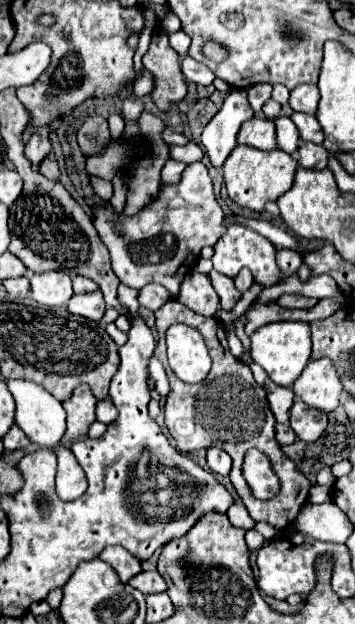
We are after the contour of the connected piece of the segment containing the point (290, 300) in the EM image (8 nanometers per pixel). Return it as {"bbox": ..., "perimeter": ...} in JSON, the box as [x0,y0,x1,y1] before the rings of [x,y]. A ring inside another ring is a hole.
{"bbox":[276,295,316,309],"perimeter":[[[282,295],[276,303],[286,309],[308,309],[316,305],[316,299],[310,299],[304,295]]]}

